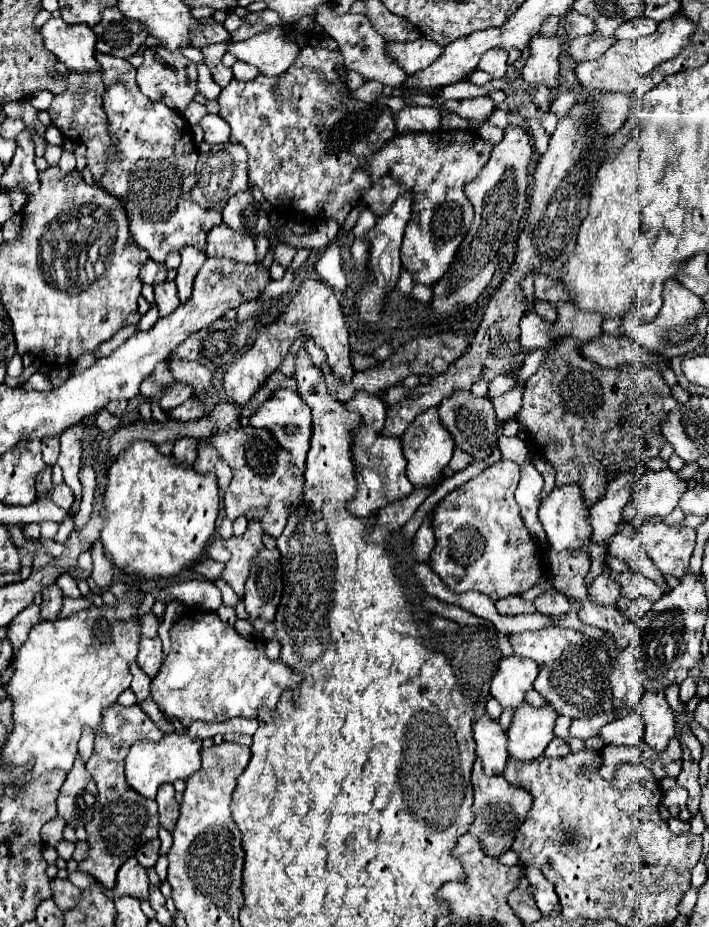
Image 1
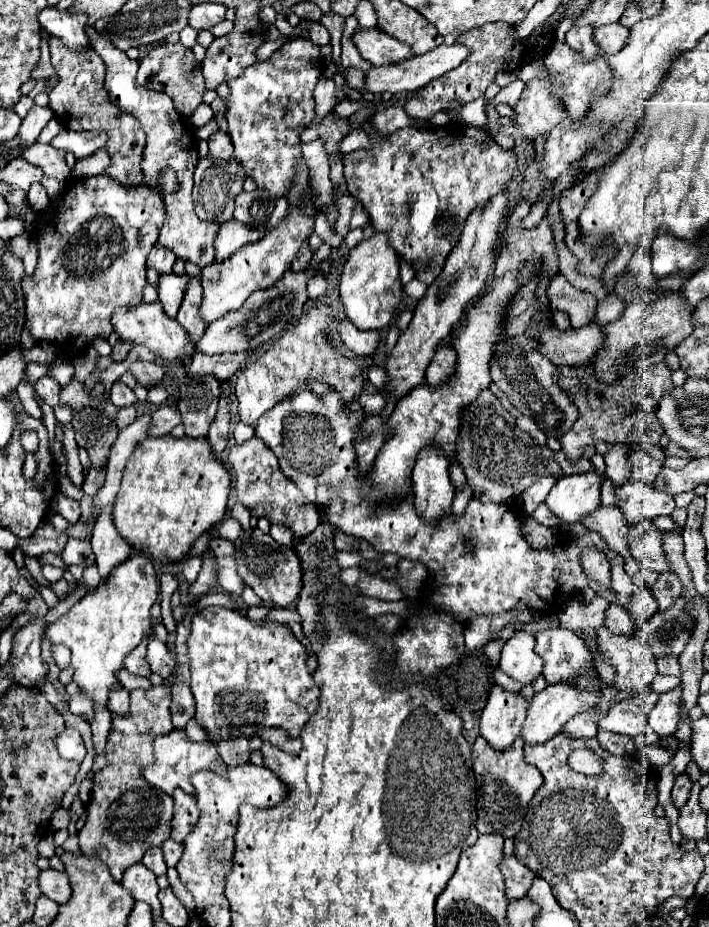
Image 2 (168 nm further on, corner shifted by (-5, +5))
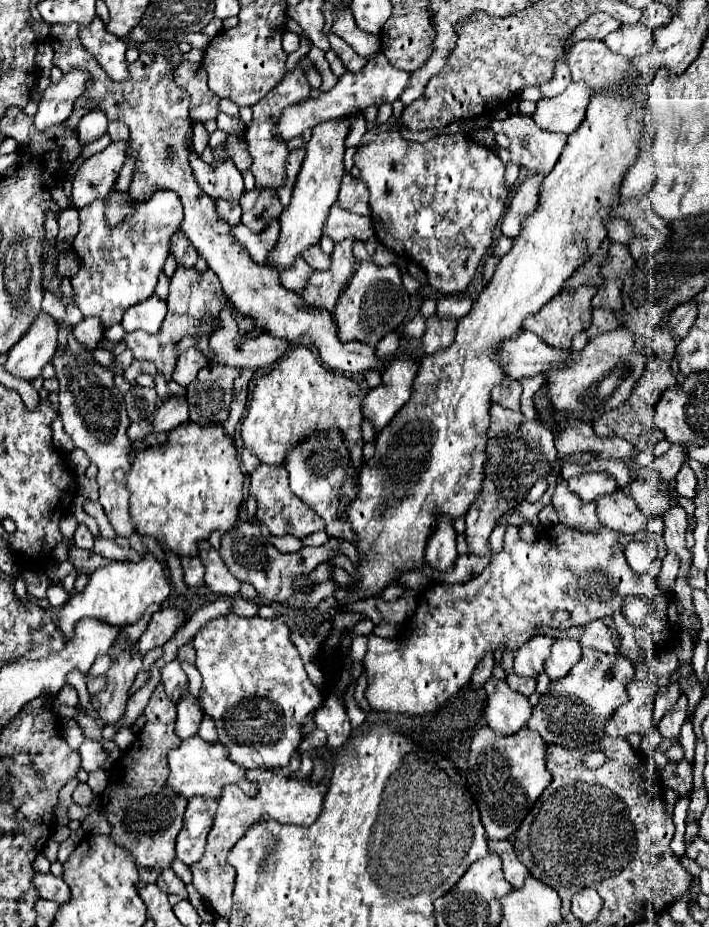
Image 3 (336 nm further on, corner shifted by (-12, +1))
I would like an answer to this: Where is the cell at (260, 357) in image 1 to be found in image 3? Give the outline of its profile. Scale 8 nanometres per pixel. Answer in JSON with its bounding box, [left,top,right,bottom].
[241,345,363,469]

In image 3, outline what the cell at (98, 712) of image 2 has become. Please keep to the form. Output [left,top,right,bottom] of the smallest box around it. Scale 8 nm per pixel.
[91,651,141,725]

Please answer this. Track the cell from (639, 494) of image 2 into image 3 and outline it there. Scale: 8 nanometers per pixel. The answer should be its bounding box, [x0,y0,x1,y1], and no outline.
[597,491,649,535]

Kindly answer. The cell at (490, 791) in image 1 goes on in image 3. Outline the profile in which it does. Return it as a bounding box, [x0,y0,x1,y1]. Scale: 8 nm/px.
[467,727,551,839]

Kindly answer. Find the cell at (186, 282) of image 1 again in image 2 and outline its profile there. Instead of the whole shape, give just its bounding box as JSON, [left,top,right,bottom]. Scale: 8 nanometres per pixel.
[176,277,208,345]

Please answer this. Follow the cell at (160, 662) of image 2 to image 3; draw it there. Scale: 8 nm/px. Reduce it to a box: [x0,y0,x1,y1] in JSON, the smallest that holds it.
[161,661,187,701]

